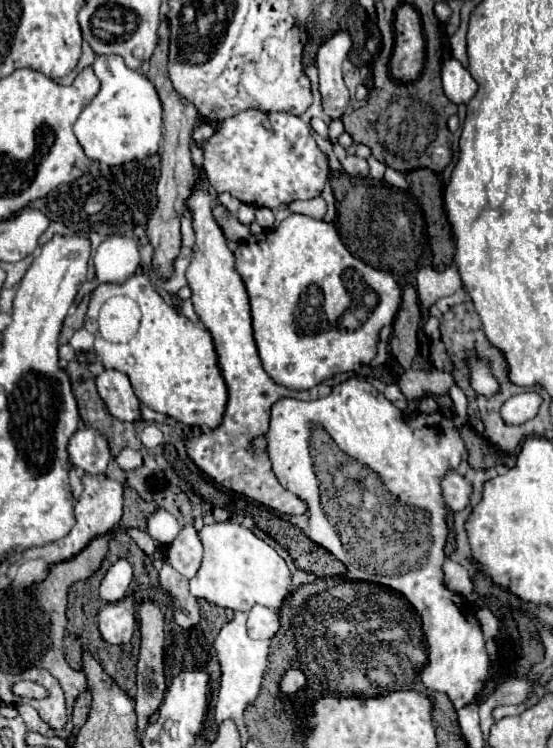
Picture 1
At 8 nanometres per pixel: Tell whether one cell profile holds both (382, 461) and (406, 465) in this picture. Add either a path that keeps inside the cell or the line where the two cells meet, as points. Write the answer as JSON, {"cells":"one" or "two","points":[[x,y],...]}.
{"cells":"one","points":[[392,473],[399,468]]}

